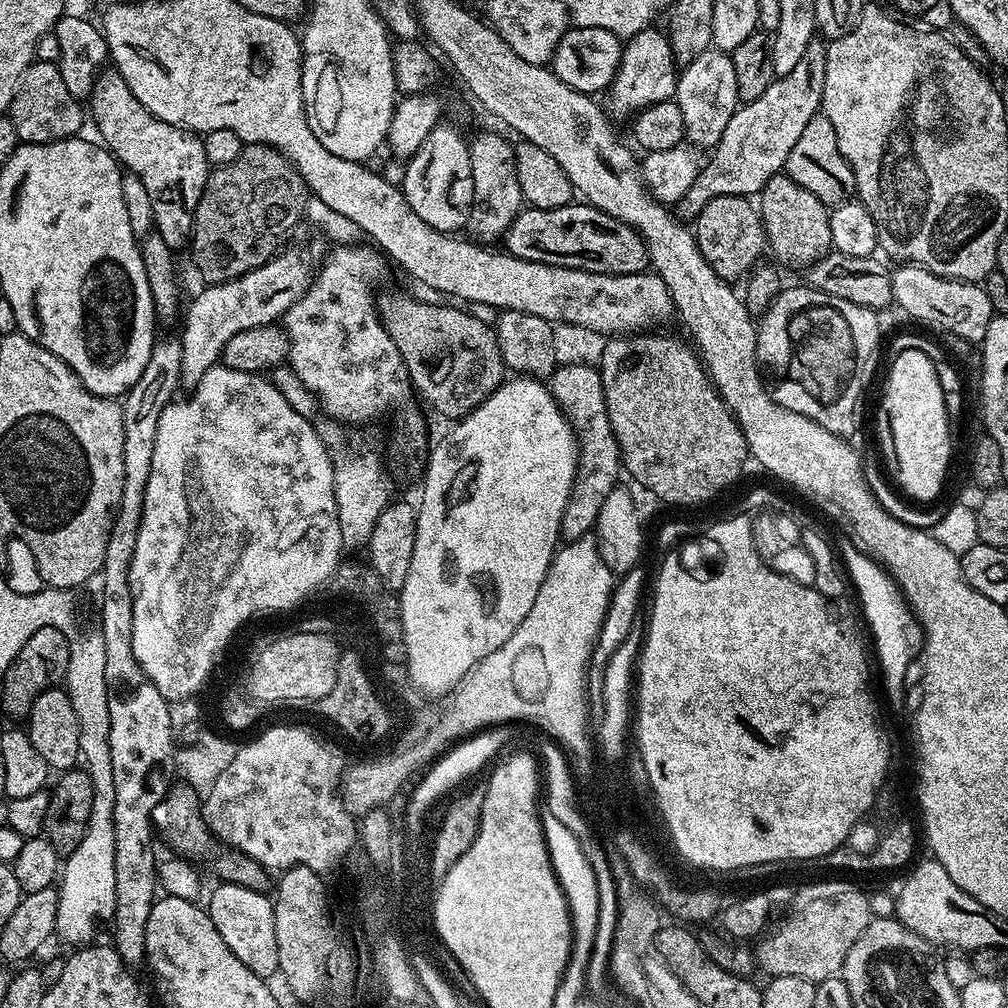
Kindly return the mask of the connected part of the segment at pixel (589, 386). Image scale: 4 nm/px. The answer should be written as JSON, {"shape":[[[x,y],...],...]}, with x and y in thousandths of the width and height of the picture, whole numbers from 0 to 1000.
{"shape":[[[586,360],[555,362],[549,367],[543,382],[571,433],[571,478],[567,481],[567,489],[556,515],[556,530],[561,537],[572,536],[590,525],[597,500],[612,483],[611,475],[617,472],[615,443],[605,423],[605,413],[601,411],[594,364]]]}

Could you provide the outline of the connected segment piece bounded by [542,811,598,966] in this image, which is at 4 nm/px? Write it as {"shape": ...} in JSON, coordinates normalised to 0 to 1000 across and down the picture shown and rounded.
{"shape":[[[541,805],[538,810],[540,818],[540,836],[544,839],[544,850],[548,853],[548,862],[556,882],[560,885],[560,894],[563,896],[563,909],[567,913],[567,947],[568,957],[582,956],[589,938],[590,924],[593,922],[593,875],[589,871],[589,863],[577,847],[573,831],[550,812],[550,808]]]}

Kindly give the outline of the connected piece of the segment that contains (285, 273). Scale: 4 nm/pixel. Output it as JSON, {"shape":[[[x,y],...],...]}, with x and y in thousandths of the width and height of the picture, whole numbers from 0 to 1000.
{"shape":[[[281,250],[236,276],[202,284],[188,302],[186,299],[185,311],[181,315],[183,329],[178,332],[181,343],[179,380],[184,386],[196,383],[200,371],[204,371],[204,367],[219,356],[221,345],[232,331],[248,324],[274,321],[288,304],[292,304],[292,300],[304,292],[310,283],[312,262],[310,266],[309,260],[298,250]]]}

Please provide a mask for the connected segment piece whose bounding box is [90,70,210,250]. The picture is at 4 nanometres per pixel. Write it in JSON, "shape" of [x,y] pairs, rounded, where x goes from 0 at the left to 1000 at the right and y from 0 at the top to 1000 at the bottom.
{"shape":[[[104,69],[96,75],[95,82],[91,84],[89,102],[89,119],[90,122],[91,119],[95,122],[100,135],[98,138],[103,146],[130,174],[136,175],[142,181],[149,192],[149,204],[153,204],[153,229],[163,237],[165,244],[173,248],[179,248],[182,242],[184,245],[190,237],[190,213],[200,196],[200,188],[204,185],[208,170],[201,138],[195,132],[173,125],[169,121],[161,121],[161,117],[149,113],[149,109],[145,109],[145,105],[141,105],[141,101],[133,97],[121,73],[114,69]]]}

